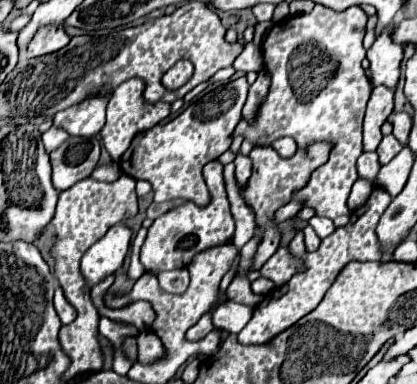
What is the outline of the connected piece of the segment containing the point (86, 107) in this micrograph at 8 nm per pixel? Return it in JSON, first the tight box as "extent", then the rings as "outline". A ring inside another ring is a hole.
{"extent":[53,96,107,136],"outline":[[[91,96],[67,110],[55,114],[53,124],[71,136],[97,136],[105,124],[107,96]]]}

